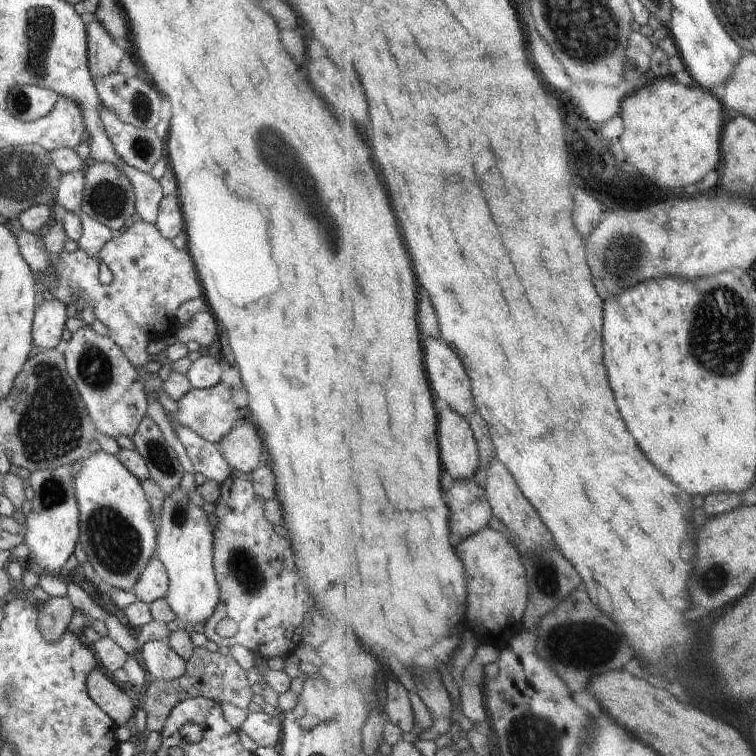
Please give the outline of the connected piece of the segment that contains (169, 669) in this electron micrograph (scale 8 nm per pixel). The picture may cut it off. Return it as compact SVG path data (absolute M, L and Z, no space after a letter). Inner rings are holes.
M149 641L140 646L146 671L156 680L177 680L184 676L186 663L166 642Z

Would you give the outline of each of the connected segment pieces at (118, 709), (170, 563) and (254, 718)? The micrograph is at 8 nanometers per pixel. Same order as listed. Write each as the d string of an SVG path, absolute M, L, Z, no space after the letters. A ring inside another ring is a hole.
M94 668L86 676L86 692L116 725L124 727L124 724L134 715L135 707L128 697L114 682L112 677L100 668Z
M182 486L174 488L172 496L165 496L164 506L157 528L156 557L162 562L168 576L166 604L183 628L187 623L193 626L206 623L214 614L220 590L214 574L214 536L203 508L190 502Z
M248 712L246 720L240 727L250 740L254 740L259 747L279 748L281 738L281 721L278 717L266 712Z

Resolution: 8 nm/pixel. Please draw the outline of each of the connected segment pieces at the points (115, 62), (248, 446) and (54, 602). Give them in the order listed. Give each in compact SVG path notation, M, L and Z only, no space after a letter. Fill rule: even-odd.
M88 15L86 22L86 36L88 42L88 65L91 78L104 74L118 73L118 66L126 52L116 44L112 36L100 26L95 17Z
M240 421L219 443L224 460L234 470L252 473L265 461L262 440L252 421Z
M68 595L51 597L48 602L41 604L36 626L38 626L44 640L48 642L60 640L62 634L66 632L74 612L75 608Z

